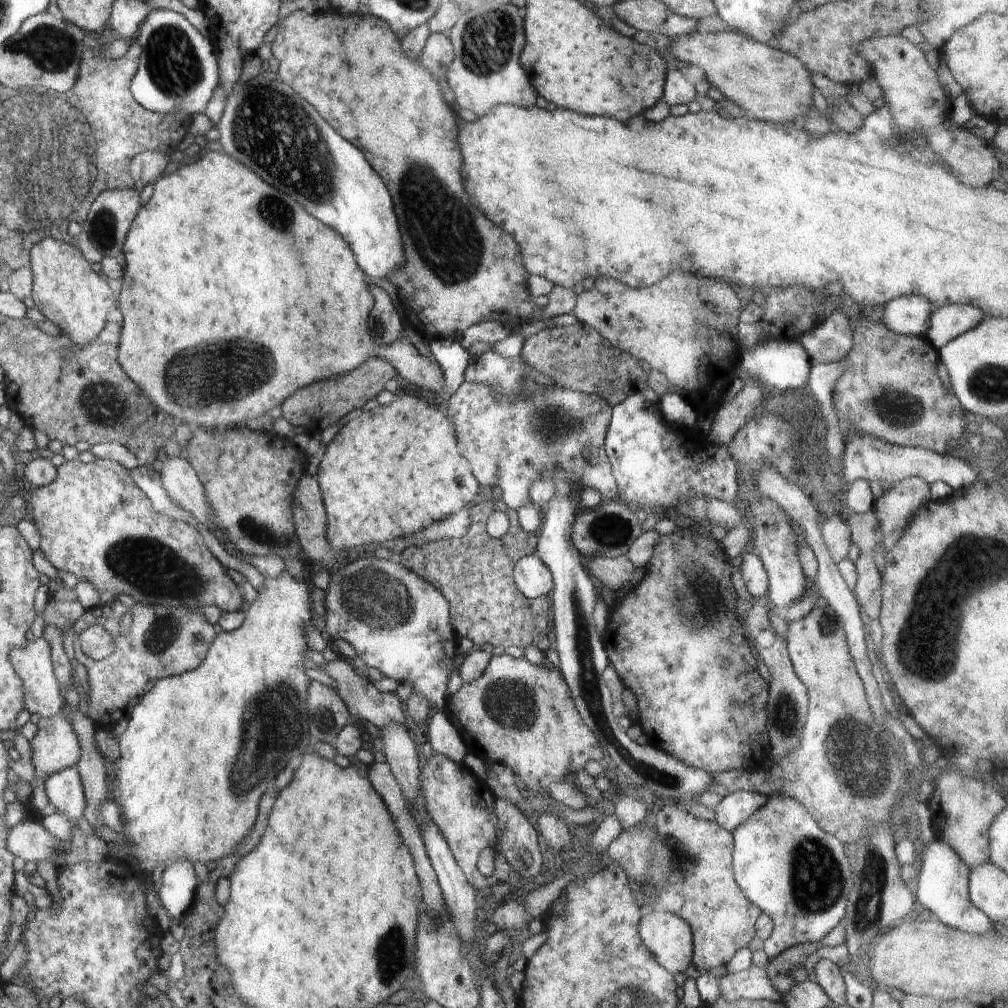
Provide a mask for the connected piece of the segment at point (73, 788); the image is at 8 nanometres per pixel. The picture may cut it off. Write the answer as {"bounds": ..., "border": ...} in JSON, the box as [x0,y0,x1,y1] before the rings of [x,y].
{"bounds":[44,765,89,821],"border":[[[76,765],[62,772],[50,774],[44,784],[46,784],[46,796],[49,796],[50,802],[62,814],[68,816],[68,820],[78,821],[82,812],[86,812],[86,808],[89,807]]]}

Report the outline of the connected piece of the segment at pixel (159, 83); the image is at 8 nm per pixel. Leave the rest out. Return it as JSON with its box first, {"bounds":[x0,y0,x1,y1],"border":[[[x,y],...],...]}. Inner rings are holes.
{"bounds":[132,9,218,116],"border":[[[168,9],[152,10],[140,25],[134,42],[142,48],[132,93],[146,110],[162,116],[184,112],[204,114],[216,86],[218,62],[211,42],[184,15]]]}

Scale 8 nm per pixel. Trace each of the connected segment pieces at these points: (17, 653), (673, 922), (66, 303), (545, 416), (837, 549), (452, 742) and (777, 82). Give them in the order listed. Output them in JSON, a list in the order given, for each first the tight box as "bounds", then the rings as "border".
[{"bounds":[10,638,64,718],"border":[[[33,638],[24,648],[14,648],[10,652],[10,661],[13,662],[18,676],[25,686],[25,708],[30,714],[39,714],[42,718],[56,716],[62,710],[64,698],[60,696],[58,680],[50,662],[50,646],[44,638]]]},{"bounds":[638,909,694,975],"border":[[[656,909],[642,915],[638,924],[642,942],[656,962],[673,975],[694,971],[694,942],[690,925],[675,914]]]},{"bounds":[29,235,116,346],"border":[[[56,235],[34,244],[29,258],[33,276],[31,297],[44,318],[59,327],[78,346],[96,340],[106,328],[106,314],[116,310],[116,300],[106,280],[92,272],[82,250]]]},{"bounds":[447,381,618,510],"border":[[[547,381],[526,396],[508,396],[486,384],[462,382],[451,397],[447,398],[448,416],[452,418],[462,456],[470,464],[476,480],[488,486],[487,492],[499,487],[503,501],[512,510],[532,504],[529,486],[534,480],[542,480],[542,472],[548,471],[552,482],[554,474],[579,490],[598,490],[603,499],[618,501],[618,485],[612,474],[612,467],[606,454],[605,438],[611,421],[612,407],[605,398],[572,389],[564,389]]]},{"bounds":[820,513,851,562],"border":[[[844,513],[833,515],[825,521],[825,524],[820,528],[822,540],[832,556],[834,562],[838,562],[848,556],[851,541],[851,532]]]},{"bounds":[424,710,469,763],"border":[[[433,710],[424,724],[430,746],[437,753],[447,756],[456,763],[463,763],[469,753],[462,734],[452,724],[444,710]]]},{"bounds":[670,30,815,122],"border":[[[694,30],[686,38],[672,39],[670,50],[678,60],[701,68],[705,80],[710,85],[720,90],[728,100],[738,104],[740,108],[758,120],[790,122],[796,119],[801,121],[813,105],[812,94],[814,94],[815,86],[810,76],[811,72],[802,64],[802,61],[792,54],[756,42],[741,33],[732,30],[719,32]]]}]

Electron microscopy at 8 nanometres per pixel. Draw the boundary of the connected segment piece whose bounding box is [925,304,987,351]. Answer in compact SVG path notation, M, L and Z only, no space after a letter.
M950 304L934 309L928 320L925 338L939 351L944 344L976 328L984 315L980 308L971 304Z

